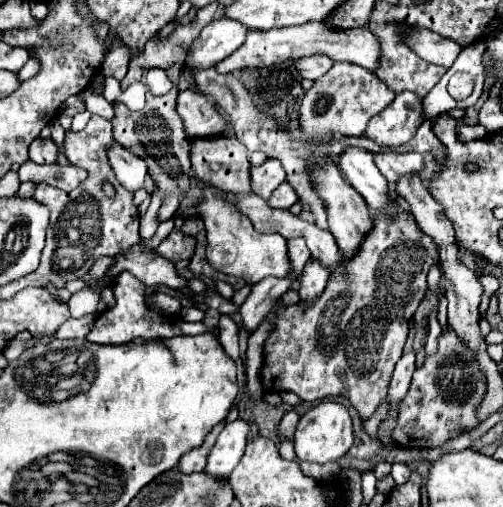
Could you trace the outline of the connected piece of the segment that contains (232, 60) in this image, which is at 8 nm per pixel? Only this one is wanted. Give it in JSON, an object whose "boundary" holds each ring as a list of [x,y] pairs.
{"boundary":[[[310,22],[310,24],[300,24],[294,28],[272,28],[270,32],[258,32],[258,30],[248,32],[246,42],[236,52],[232,52],[226,60],[222,60],[216,66],[216,72],[228,74],[228,72],[244,70],[244,68],[264,68],[264,66],[272,66],[284,60],[296,60],[296,58],[304,58],[312,54],[326,54],[336,62],[352,62],[370,72],[376,72],[380,64],[380,46],[378,46],[376,36],[368,30],[368,26],[340,32],[340,30],[332,30],[330,26],[322,22]]]}

